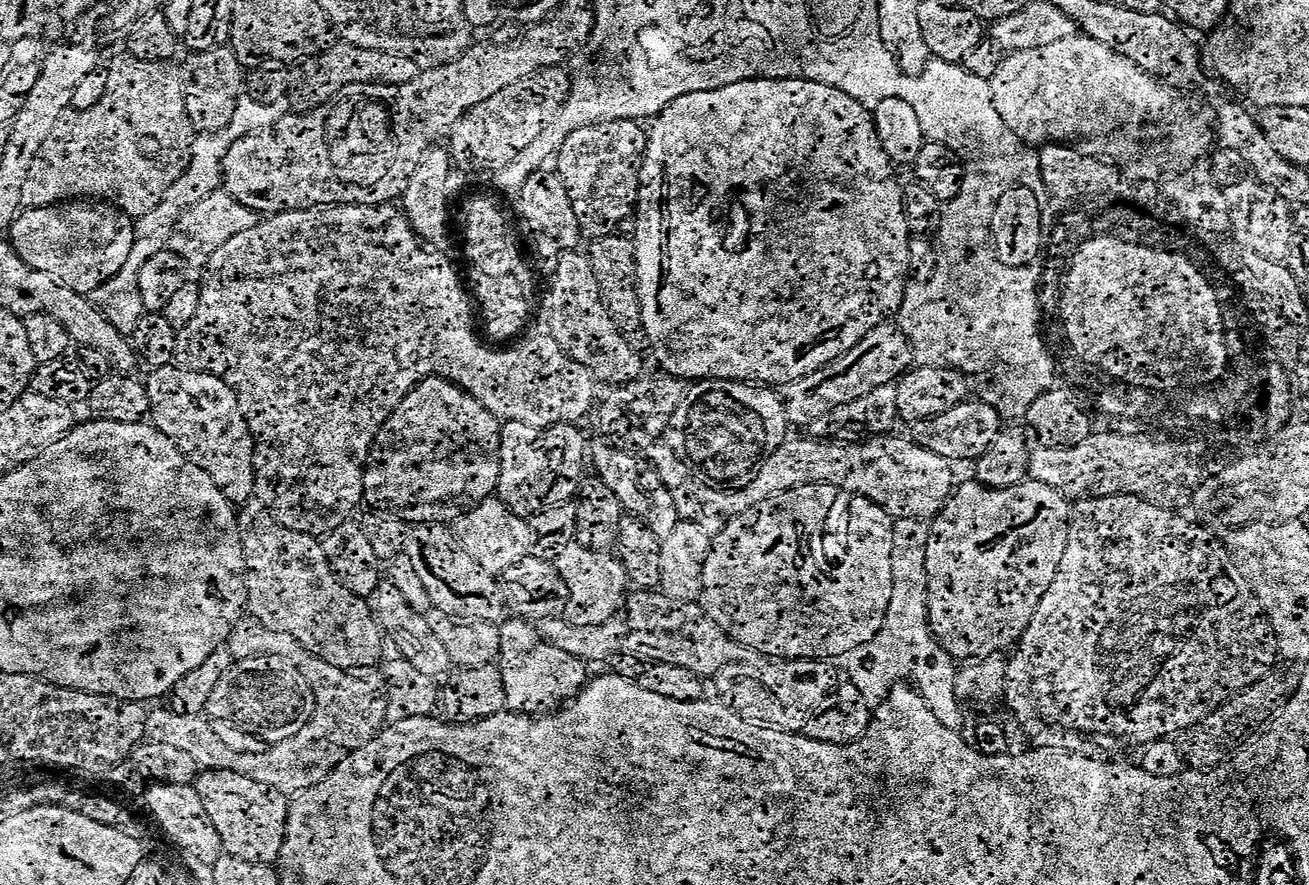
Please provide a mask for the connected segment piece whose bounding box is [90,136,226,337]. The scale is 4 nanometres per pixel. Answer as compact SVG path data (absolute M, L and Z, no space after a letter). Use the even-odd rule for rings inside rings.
M216 136L216 140L208 140L208 148L194 148L190 166L182 174L182 178L178 178L178 182L170 186L166 198L162 198L162 202L158 202L158 206L154 206L150 214L135 221L136 241L134 250L130 250L130 258L126 258L126 266L122 266L122 270L118 270L118 274L114 274L114 278L106 281L98 291L91 293L92 303L111 324L118 326L123 336L131 337L134 326L138 326L138 318L142 318L145 314L142 294L138 294L138 274L142 274L142 266L146 266L146 262L150 262L154 254L167 249L170 234L178 218L182 218L187 208L194 206L194 202L202 202L202 198L221 191L225 158L224 136Z

